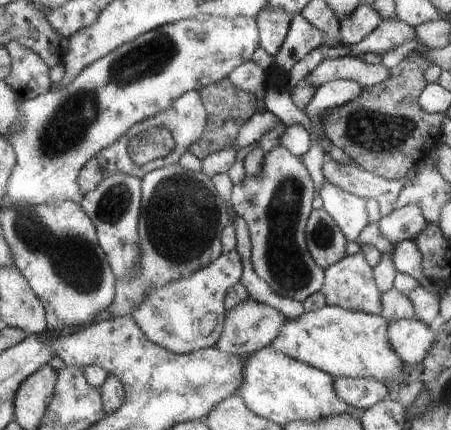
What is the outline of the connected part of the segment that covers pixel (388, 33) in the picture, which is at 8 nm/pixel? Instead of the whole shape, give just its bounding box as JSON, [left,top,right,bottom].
[327,17,416,60]

